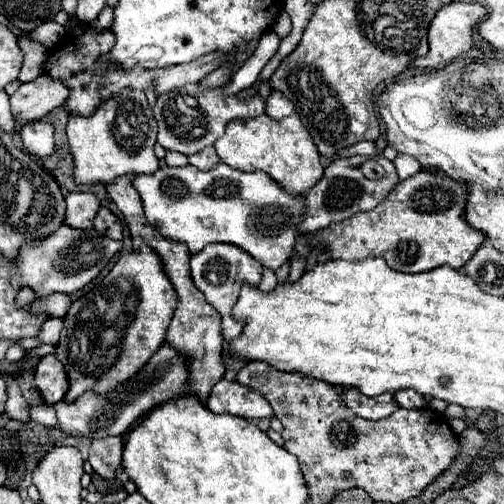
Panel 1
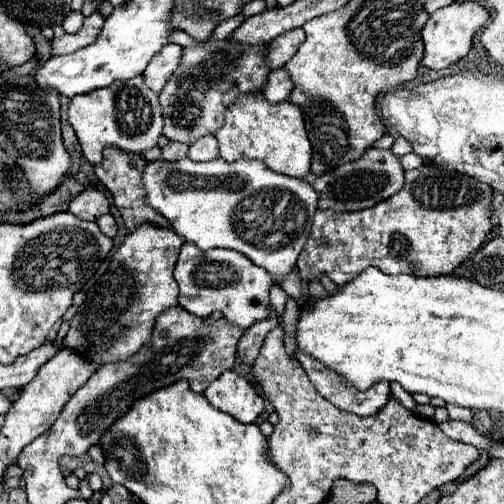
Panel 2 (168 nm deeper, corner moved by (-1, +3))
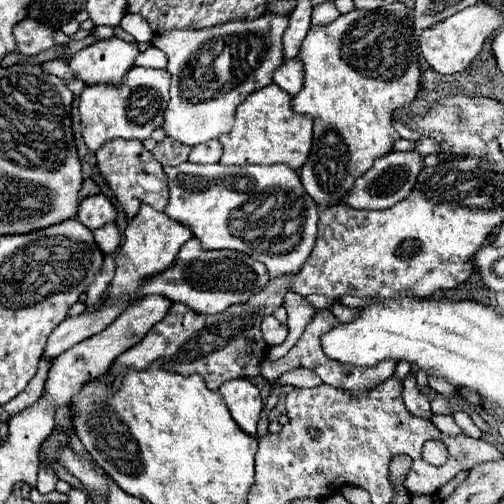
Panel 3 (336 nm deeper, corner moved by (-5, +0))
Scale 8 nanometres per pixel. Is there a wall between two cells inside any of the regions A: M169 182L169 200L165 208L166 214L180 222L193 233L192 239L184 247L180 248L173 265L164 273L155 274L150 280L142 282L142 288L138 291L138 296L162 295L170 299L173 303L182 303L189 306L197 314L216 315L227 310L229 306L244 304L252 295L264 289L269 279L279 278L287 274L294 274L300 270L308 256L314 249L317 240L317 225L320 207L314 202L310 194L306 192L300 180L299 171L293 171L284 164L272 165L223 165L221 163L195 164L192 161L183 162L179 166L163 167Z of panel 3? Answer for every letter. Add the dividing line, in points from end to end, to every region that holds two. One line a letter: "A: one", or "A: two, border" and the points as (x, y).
A: two, border (193, 237), (206, 249), (234, 249), (249, 253), (257, 261), (265, 265), (269, 278)

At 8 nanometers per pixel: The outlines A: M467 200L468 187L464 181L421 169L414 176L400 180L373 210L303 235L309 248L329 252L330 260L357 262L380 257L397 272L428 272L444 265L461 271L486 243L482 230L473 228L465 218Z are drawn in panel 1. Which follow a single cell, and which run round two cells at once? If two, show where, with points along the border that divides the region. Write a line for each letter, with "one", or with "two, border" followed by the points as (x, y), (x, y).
A: one

